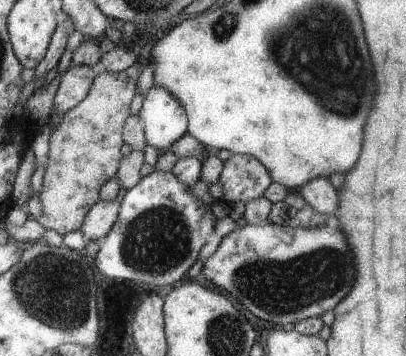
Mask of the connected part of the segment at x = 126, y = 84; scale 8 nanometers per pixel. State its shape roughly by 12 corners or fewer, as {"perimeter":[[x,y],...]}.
{"perimeter":[[98,68],[56,122],[37,219],[78,231],[123,158],[140,72]]}

